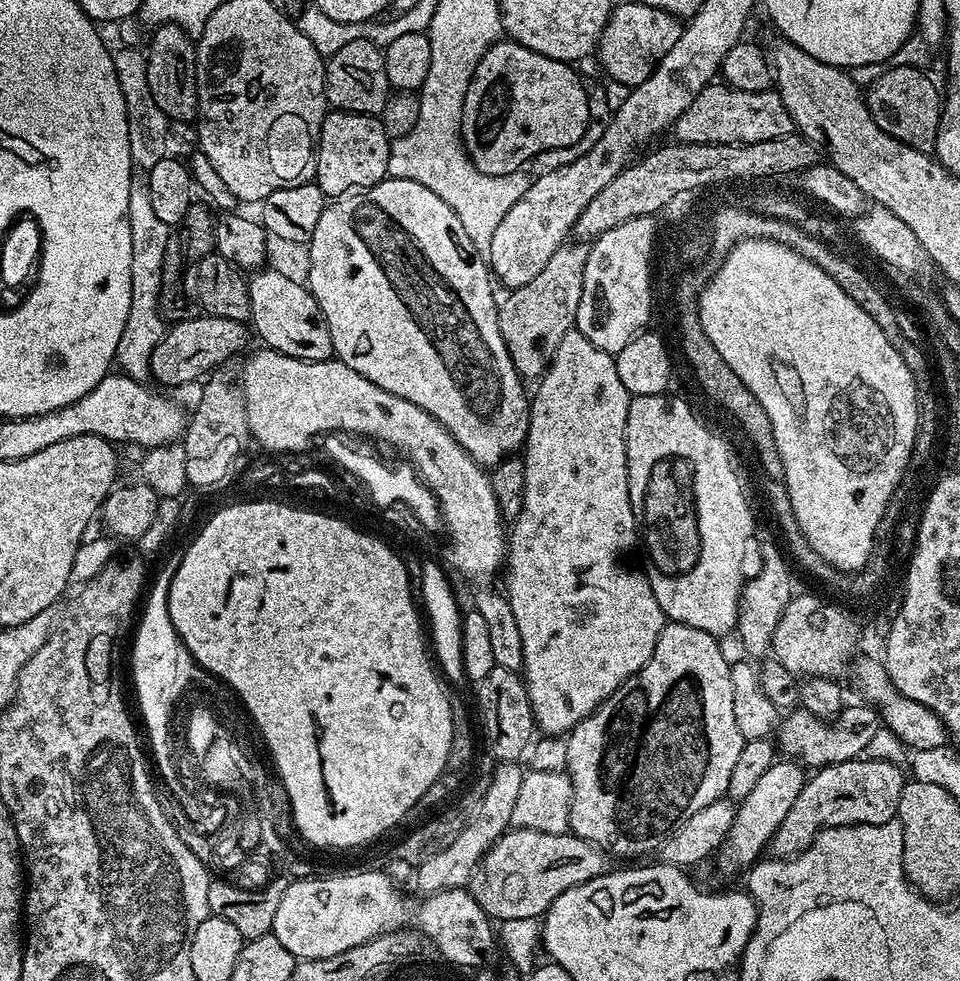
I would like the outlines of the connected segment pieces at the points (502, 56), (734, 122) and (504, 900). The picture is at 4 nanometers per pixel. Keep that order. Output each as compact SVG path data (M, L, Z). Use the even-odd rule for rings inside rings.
M511 38L486 50L466 90L460 127L468 157L482 174L519 173L540 151L568 147L583 137L589 89L572 68L571 63L546 58Z
M713 82L703 88L690 107L676 119L674 133L676 132L675 139L681 144L749 144L789 135L793 128L792 115L786 110L779 92L775 90L747 92L730 88L723 82Z
M512 828L490 846L466 888L493 921L534 920L543 917L558 894L609 871L607 859L603 848L595 848L568 832L542 834L538 830Z

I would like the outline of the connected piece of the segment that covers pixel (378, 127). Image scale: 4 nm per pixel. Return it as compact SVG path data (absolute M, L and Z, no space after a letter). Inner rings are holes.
M332 110L325 115L316 145L314 182L328 198L339 198L357 190L374 187L388 176L390 141L381 121L357 112Z

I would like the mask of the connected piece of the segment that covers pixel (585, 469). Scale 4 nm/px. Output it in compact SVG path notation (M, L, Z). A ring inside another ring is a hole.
M568 332L562 342L558 342L558 350L552 356L552 363L548 365L543 376L539 377L536 393L530 396L530 422L528 423L528 437L524 439L522 459L526 470L526 490L522 502L522 514L511 525L508 536L508 550L506 553L506 573L508 572L508 588L506 595L510 610L514 610L514 619L518 621L518 631L522 634L522 654L524 667L522 679L528 687L528 697L532 707L532 719L535 727L540 728L545 737L563 737L577 728L587 716L591 716L602 701L610 698L618 686L626 678L630 678L654 654L660 631L664 629L666 617L658 606L658 598L654 598L654 590L650 586L647 575L620 559L624 552L631 550L638 544L638 525L636 515L630 502L630 486L628 485L628 459L626 458L626 422L628 421L628 401L630 394L626 386L622 386L622 378L618 378L618 366L613 353L598 350L590 338L581 332Z

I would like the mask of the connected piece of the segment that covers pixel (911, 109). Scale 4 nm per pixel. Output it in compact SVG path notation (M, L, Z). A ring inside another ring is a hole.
M889 67L889 72L884 72L880 76L880 80L876 80L872 84L872 89L867 89L866 99L868 101L868 109L874 118L874 122L878 122L878 126L886 134L890 134L894 138L898 138L904 144L914 145L919 152L931 153L936 147L936 131L940 129L940 110L942 107L941 93L936 93L936 84L930 77L918 68L905 67Z

